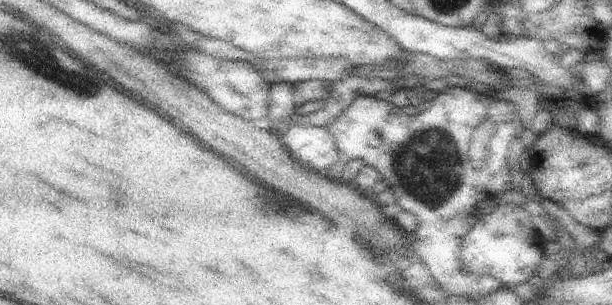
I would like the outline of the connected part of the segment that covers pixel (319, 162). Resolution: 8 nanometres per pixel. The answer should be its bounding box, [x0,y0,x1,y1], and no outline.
[280,123,337,173]

